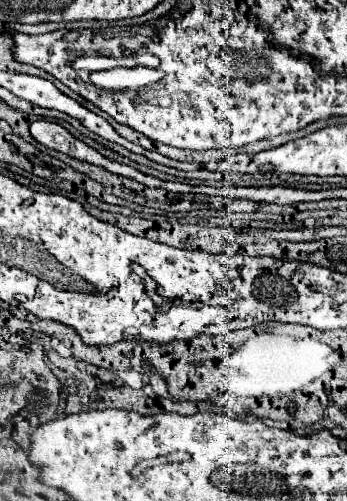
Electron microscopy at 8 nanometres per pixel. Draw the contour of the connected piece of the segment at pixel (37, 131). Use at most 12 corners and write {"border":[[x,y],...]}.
{"border":[[50,120],[30,124],[30,134],[46,148],[134,178],[144,186],[176,192],[174,182],[146,176],[132,166],[104,158]]}

